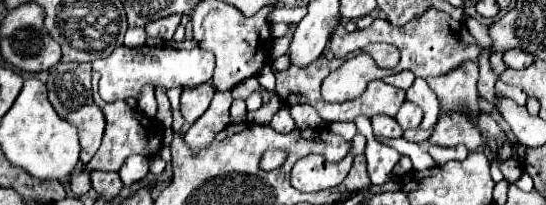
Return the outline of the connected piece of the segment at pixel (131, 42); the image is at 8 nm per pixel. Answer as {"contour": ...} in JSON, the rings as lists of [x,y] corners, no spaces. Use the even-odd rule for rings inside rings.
{"contour":[[[129,28],[125,34],[125,46],[143,46],[147,40],[145,28]]]}

